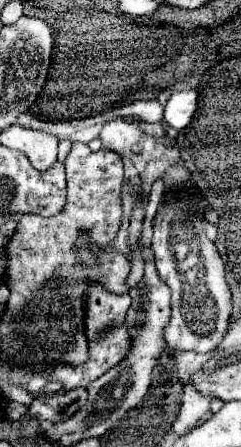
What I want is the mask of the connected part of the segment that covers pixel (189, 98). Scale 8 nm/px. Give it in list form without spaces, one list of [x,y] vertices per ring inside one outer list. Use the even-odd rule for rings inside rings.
[[[196,90],[172,92],[168,104],[164,106],[164,122],[176,130],[186,128],[196,112],[196,100],[198,100]]]

